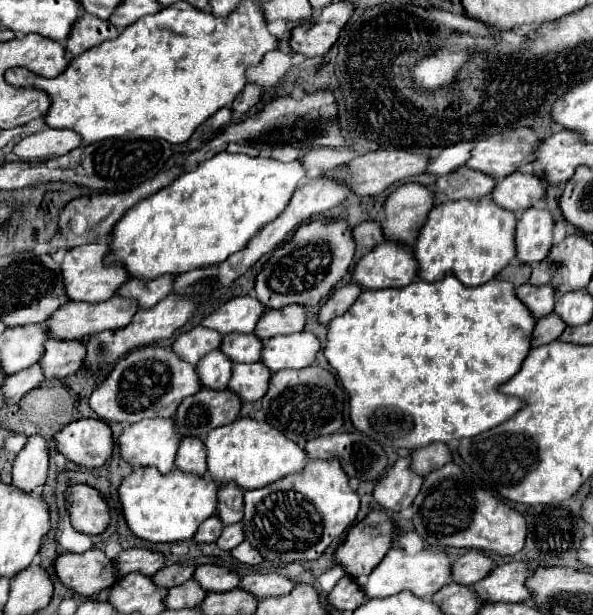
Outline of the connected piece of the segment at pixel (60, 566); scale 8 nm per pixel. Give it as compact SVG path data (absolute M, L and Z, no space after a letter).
M97 548L83 554L61 554L55 564L59 580L83 596L93 596L117 584L121 578L115 568L113 560Z

